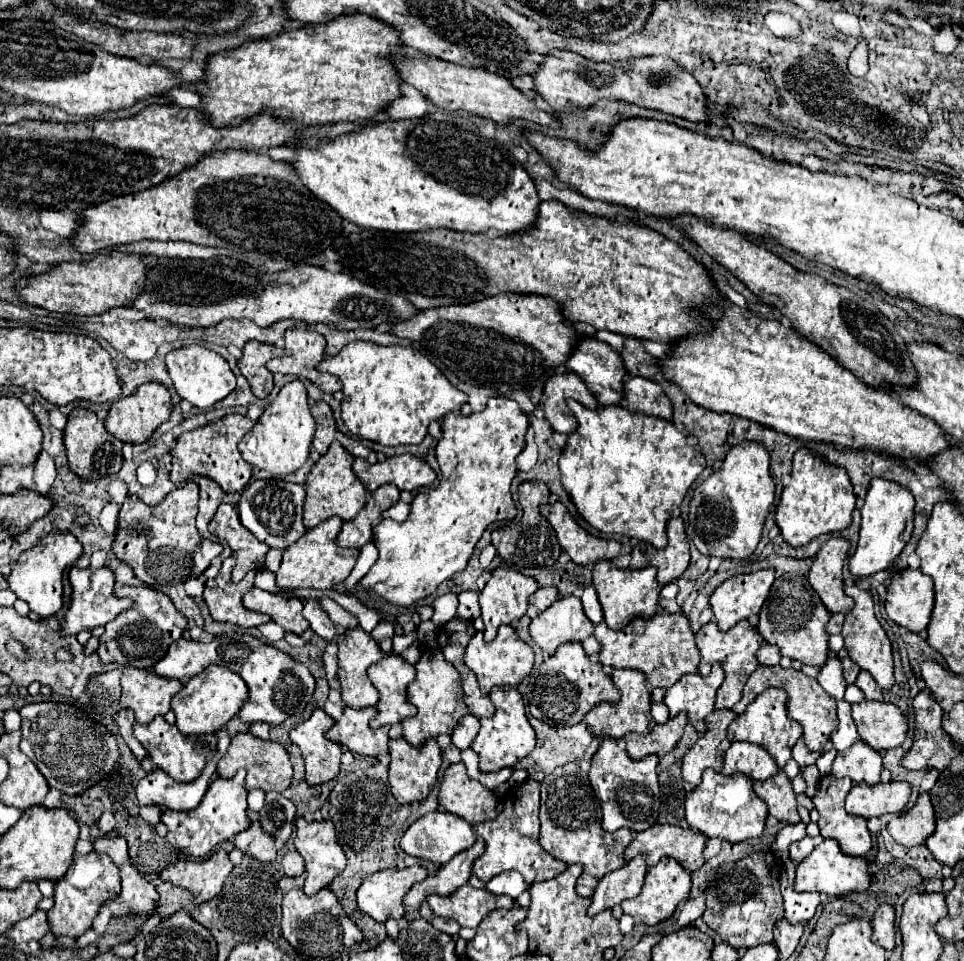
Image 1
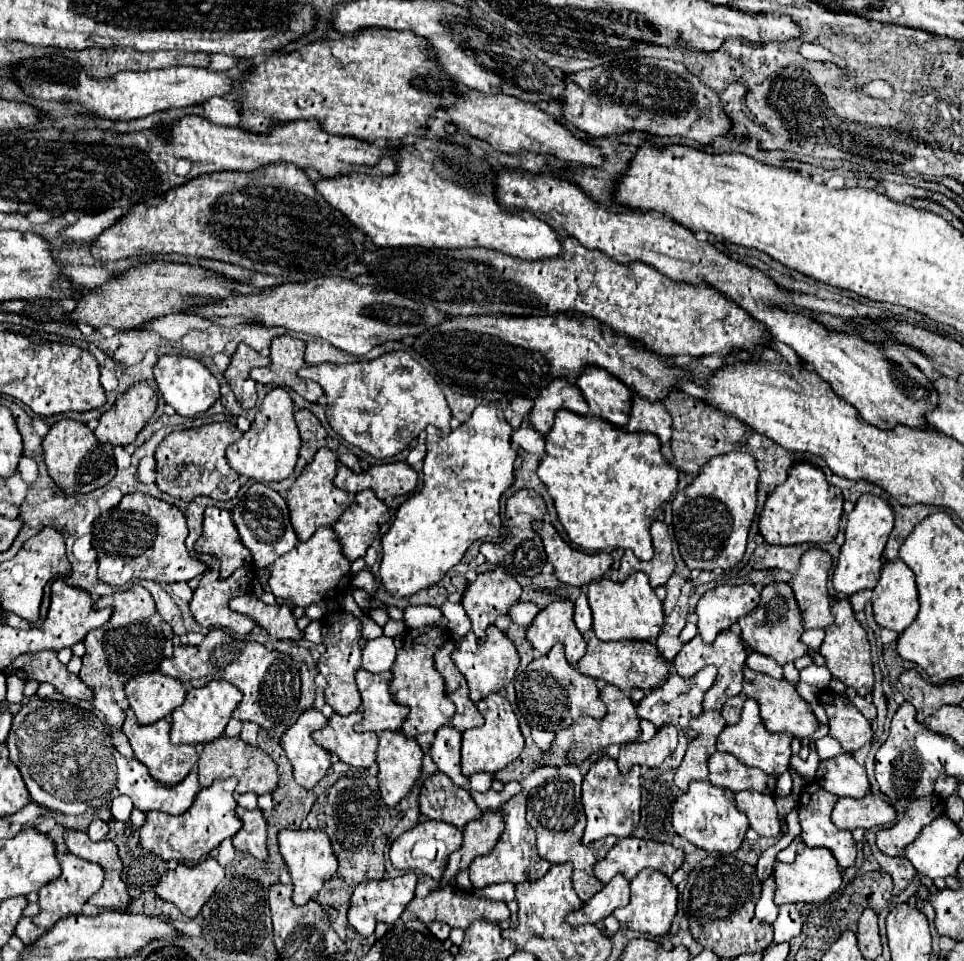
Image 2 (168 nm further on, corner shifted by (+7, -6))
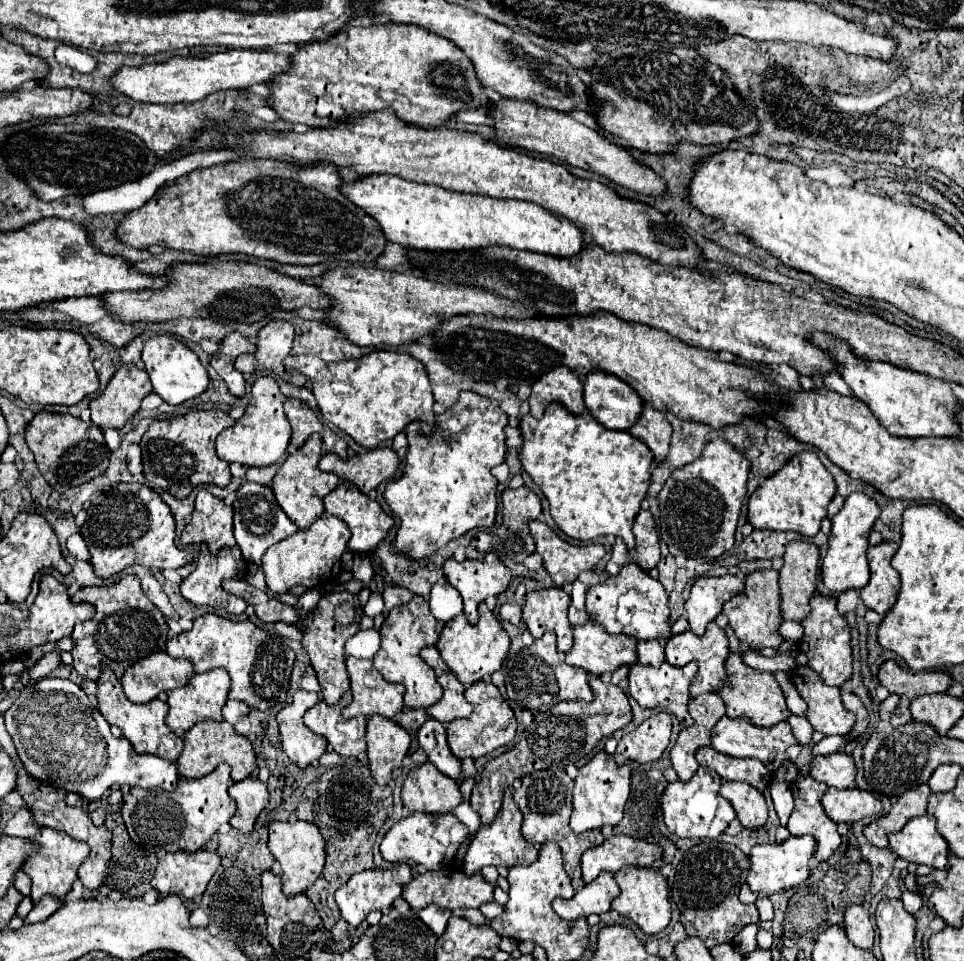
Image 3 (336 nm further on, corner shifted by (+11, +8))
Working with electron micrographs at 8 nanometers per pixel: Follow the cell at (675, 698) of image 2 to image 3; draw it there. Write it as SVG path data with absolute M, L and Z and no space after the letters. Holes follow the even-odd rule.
M662 662L660 666L642 666L642 664L632 664L630 674L628 674L628 692L630 696L642 706L642 708L652 708L652 710L664 710L672 716L678 718L682 726L690 726L692 718L688 716L688 686L692 682L692 676L696 672L696 664L686 664L686 666L670 666Z

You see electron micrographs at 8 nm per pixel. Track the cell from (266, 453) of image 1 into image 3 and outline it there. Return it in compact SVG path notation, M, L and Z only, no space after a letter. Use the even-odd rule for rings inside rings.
M260 376L252 384L252 398L246 406L246 412L232 428L218 434L216 438L216 452L226 462L238 462L244 466L270 466L276 464L280 458L286 456L286 448L290 442L290 428L288 418L282 410L284 396L272 376Z

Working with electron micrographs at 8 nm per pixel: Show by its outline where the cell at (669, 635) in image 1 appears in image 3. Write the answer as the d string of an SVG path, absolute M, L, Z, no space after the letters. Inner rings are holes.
M588 622L574 628L574 646L564 660L596 676L614 672L624 664L636 664L636 638L626 634L612 636L600 624Z

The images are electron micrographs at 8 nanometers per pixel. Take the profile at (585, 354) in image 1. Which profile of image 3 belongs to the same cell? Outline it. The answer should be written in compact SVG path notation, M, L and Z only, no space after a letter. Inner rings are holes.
M590 372L584 382L584 402L592 418L608 430L628 432L640 412L642 398L616 376L606 376L604 372Z

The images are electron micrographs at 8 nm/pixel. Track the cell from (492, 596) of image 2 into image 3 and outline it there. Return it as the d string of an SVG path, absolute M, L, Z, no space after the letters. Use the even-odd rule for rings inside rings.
M488 552L480 560L456 562L454 558L448 558L444 562L444 576L460 592L464 616L470 624L476 624L478 620L478 604L488 596L504 592L510 584L510 570L494 552Z

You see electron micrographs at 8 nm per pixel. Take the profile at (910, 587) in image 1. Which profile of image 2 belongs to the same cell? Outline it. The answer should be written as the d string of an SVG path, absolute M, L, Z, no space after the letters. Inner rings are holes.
M902 560L886 562L882 576L872 592L874 620L882 628L902 634L918 616L920 602L914 572Z

